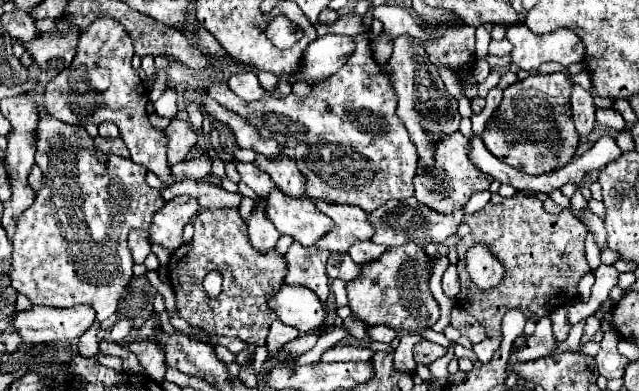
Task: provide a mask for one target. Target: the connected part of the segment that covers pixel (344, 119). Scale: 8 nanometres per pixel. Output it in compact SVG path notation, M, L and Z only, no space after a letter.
M369 34L355 36L355 54L347 60L347 64L333 74L329 80L321 82L311 90L309 96L301 98L289 94L287 98L275 100L265 98L259 102L245 102L237 98L229 90L227 84L209 86L209 96L215 98L221 106L231 112L237 112L245 120L249 120L263 138L273 138L277 144L287 148L287 158L295 160L301 168L301 174L307 178L307 196L315 200L325 200L333 204L353 204L363 208L365 212L373 212L383 206L387 200L405 200L413 196L413 178L417 174L417 148L411 144L409 134L397 118L397 94L393 94L393 86L389 86L389 78L381 72L379 64L371 58L369 52Z

